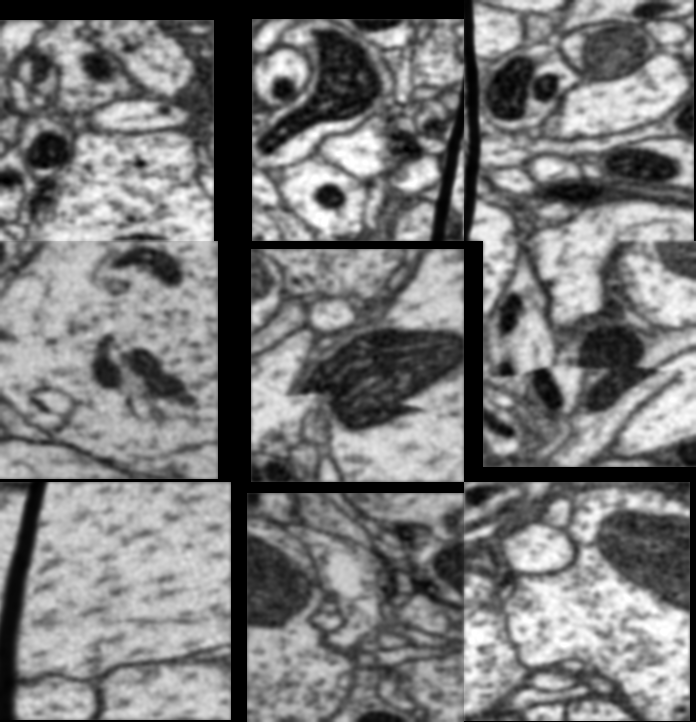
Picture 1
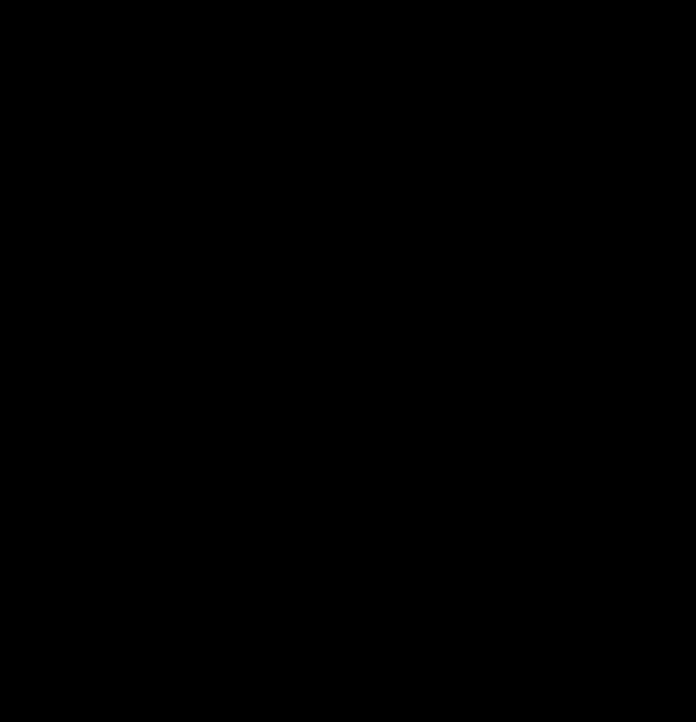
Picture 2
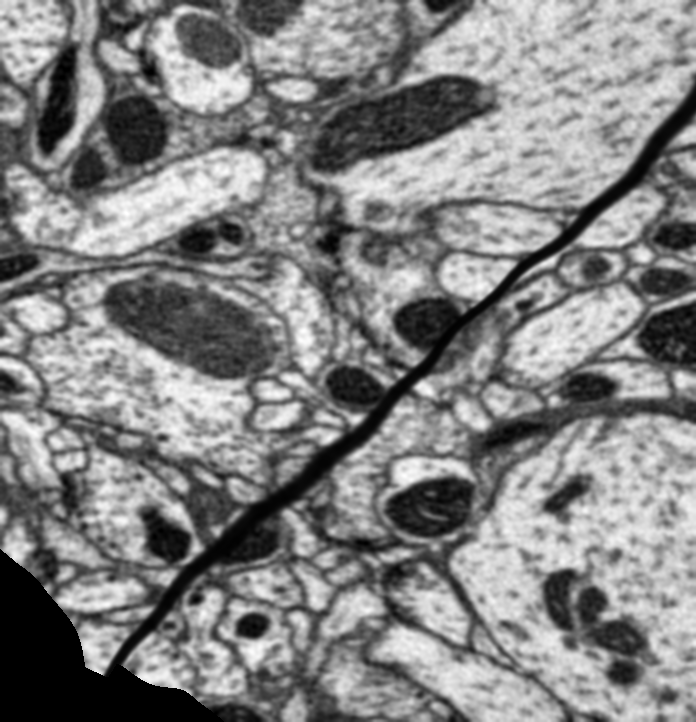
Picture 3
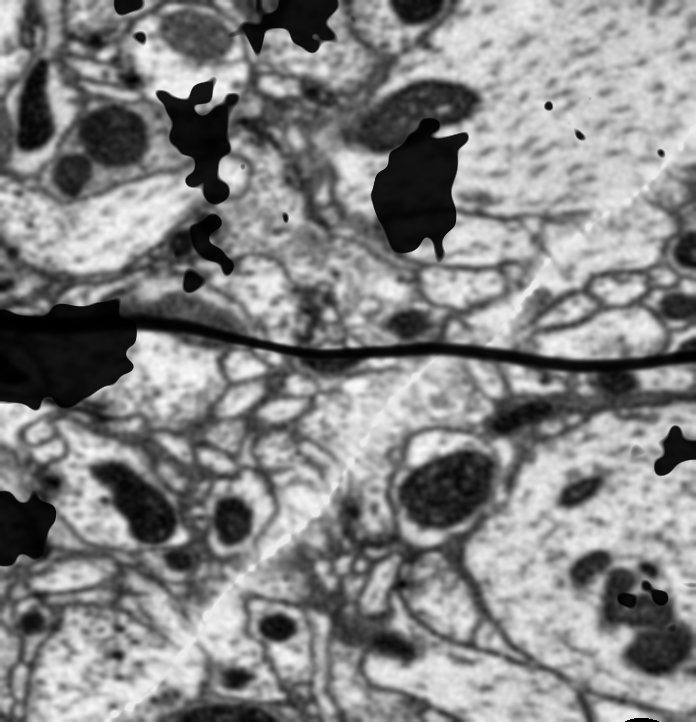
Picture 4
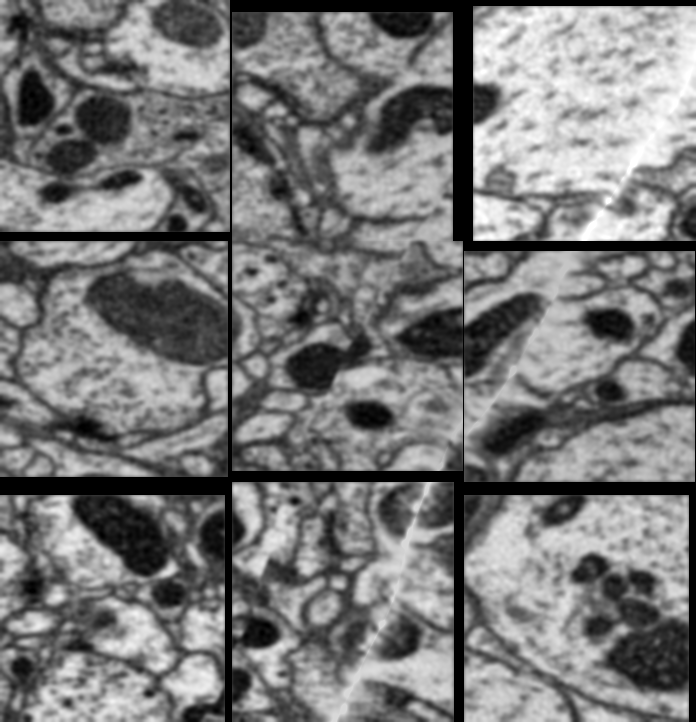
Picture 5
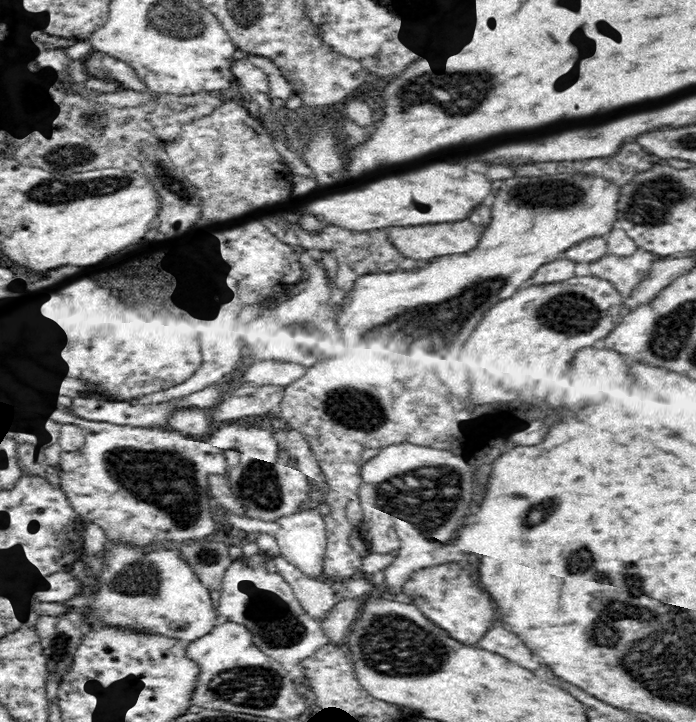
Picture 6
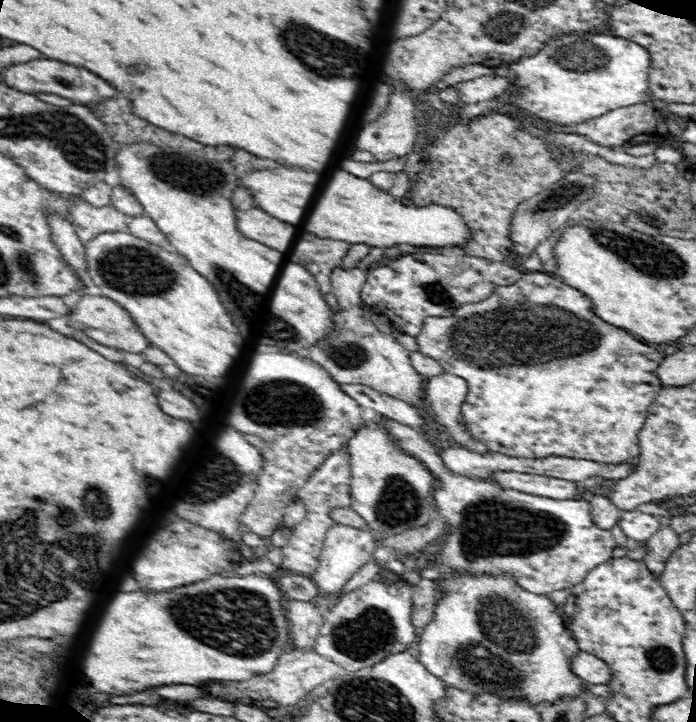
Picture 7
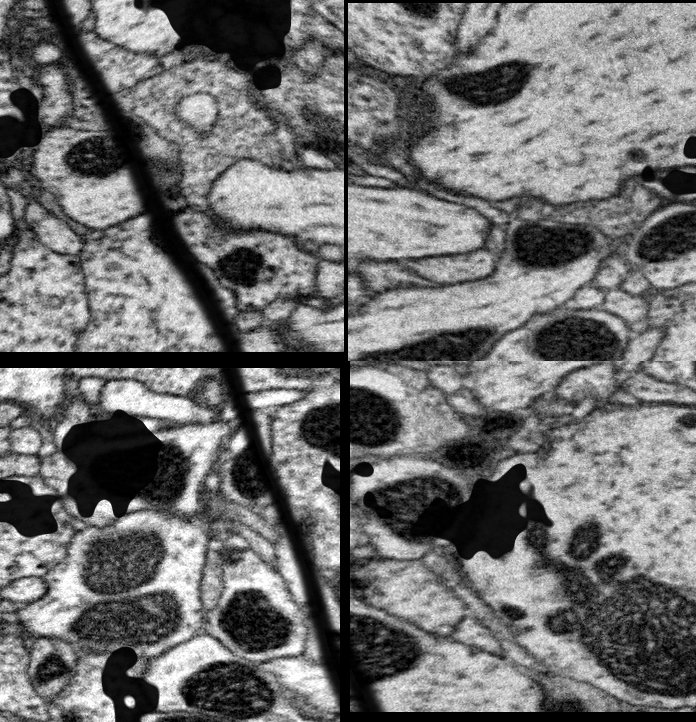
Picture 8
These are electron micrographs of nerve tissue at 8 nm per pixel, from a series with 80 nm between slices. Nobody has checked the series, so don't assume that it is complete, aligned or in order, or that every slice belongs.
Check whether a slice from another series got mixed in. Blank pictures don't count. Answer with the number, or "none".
none

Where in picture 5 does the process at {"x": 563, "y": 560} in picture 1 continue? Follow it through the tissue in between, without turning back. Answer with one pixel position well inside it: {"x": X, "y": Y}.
{"x": 15, "y": 302}

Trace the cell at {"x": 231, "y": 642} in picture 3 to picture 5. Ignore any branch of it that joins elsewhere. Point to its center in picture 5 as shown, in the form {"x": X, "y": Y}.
{"x": 260, "y": 632}

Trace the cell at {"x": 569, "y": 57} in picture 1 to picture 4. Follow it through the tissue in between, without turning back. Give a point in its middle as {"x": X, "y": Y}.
{"x": 613, "y": 291}

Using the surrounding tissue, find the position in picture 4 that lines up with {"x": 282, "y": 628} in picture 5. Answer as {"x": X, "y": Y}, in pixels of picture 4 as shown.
{"x": 298, "y": 619}

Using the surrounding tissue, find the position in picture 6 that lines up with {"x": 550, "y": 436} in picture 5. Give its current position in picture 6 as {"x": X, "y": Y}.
{"x": 531, "y": 434}

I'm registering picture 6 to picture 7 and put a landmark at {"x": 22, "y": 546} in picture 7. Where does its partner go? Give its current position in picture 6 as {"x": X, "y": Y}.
{"x": 664, "y": 623}

